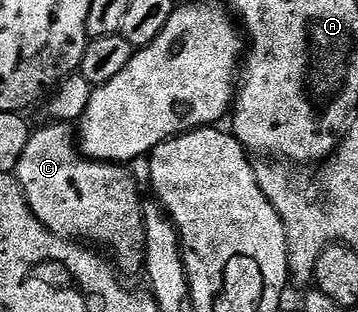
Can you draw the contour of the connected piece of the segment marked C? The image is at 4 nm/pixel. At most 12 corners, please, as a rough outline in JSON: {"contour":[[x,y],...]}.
{"contour":[[69,125],[31,133],[16,177],[45,230],[144,266],[144,195]]}

